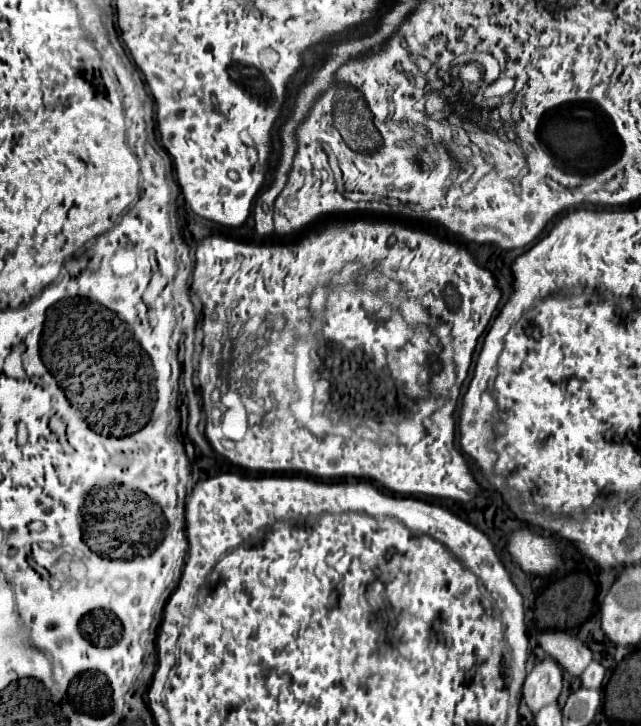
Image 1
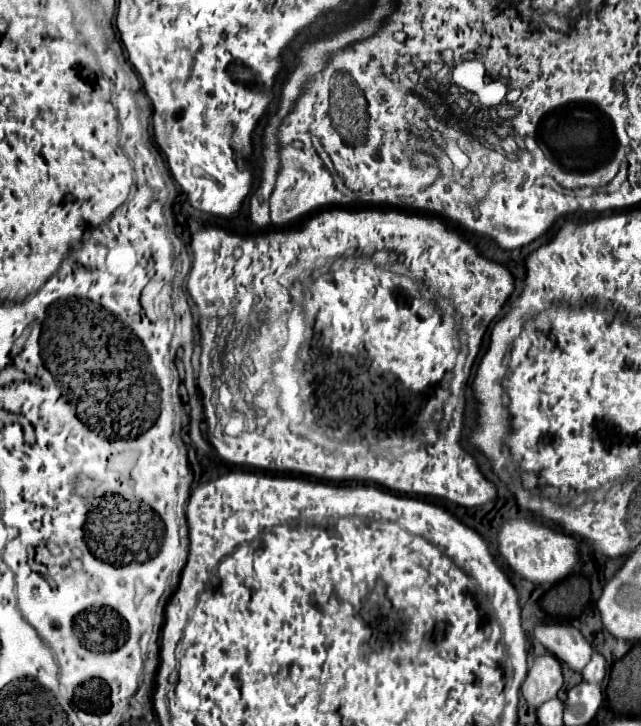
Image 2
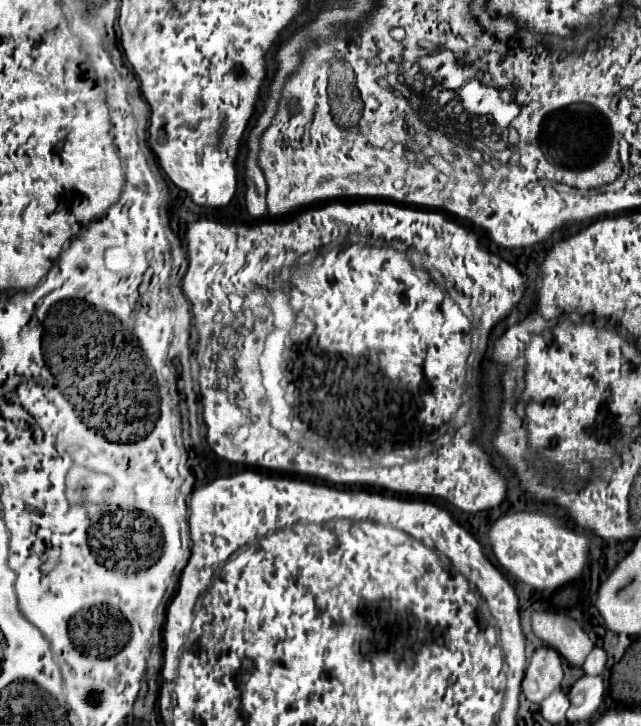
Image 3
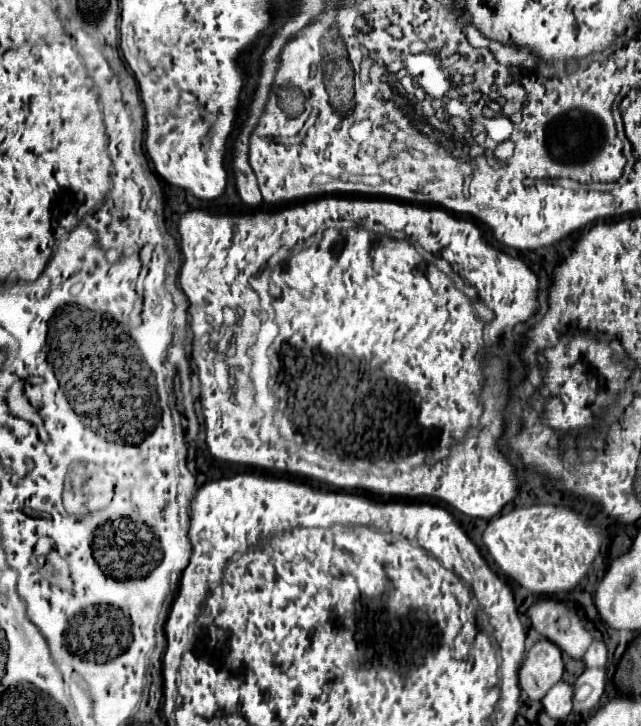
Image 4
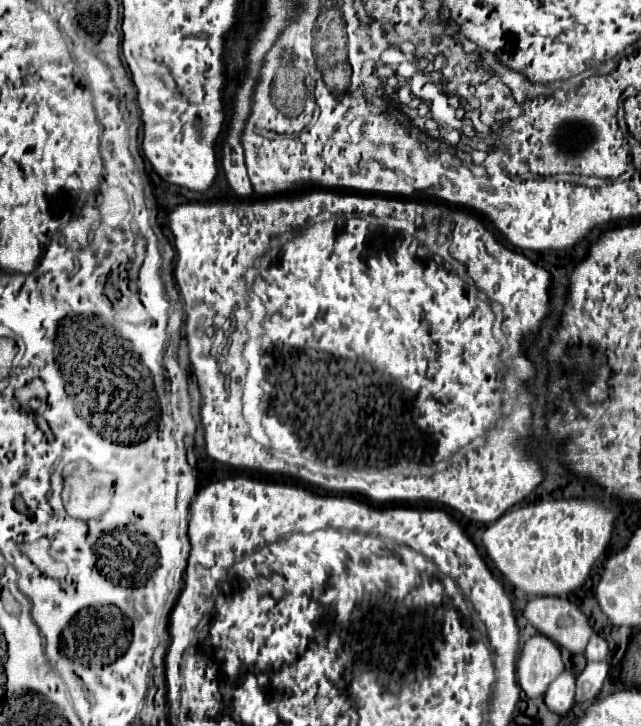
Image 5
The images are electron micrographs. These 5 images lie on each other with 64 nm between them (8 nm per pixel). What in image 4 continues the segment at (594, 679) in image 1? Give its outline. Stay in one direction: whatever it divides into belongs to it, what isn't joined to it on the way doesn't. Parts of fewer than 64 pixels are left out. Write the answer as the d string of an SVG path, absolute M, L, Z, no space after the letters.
M594 640L588 648L588 652L584 654L584 662L586 666L604 666L606 664L606 644L600 642L600 640Z

